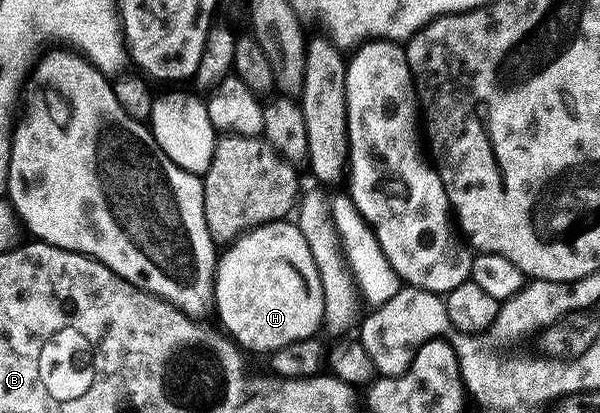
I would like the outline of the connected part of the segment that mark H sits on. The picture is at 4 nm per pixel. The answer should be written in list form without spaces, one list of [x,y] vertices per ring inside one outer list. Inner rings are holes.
[[[282,219],[262,224],[224,252],[215,266],[215,308],[227,327],[226,335],[240,349],[270,354],[320,331],[322,282],[309,244],[295,222]]]

